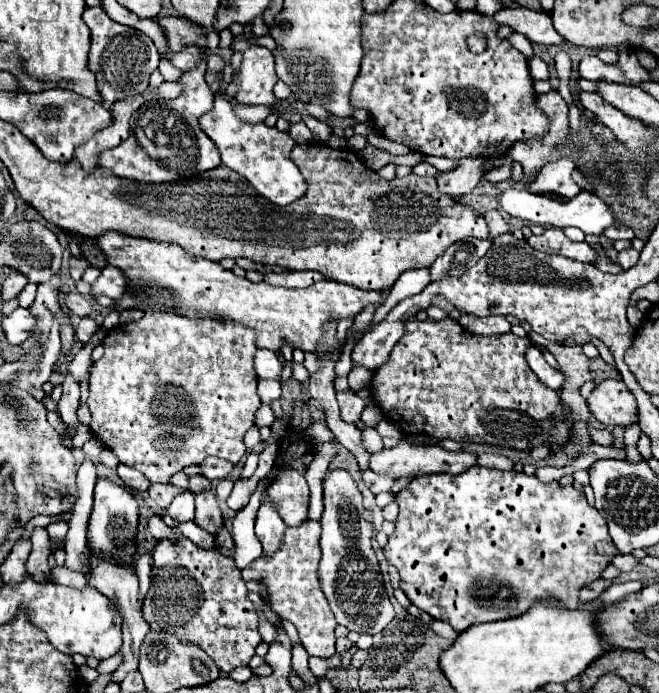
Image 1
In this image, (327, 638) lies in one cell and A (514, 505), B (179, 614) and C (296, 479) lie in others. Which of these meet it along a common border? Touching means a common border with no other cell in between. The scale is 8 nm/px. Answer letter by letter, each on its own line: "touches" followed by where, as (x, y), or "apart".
A: apart
B: touches (241, 576)
C: touches (297, 524)

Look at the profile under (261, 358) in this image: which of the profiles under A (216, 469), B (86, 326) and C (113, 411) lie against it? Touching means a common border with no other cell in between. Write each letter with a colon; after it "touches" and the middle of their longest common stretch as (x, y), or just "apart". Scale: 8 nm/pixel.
A: apart
B: apart
C: touches (254, 364)

